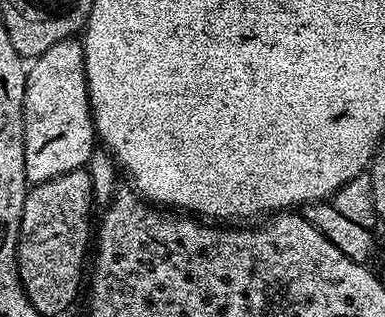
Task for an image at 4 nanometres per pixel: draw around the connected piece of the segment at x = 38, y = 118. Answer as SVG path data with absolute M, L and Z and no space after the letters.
M82 41L53 44L49 52L30 63L23 101L23 143L28 183L48 182L88 165L90 154L97 147L97 135L91 119Z

